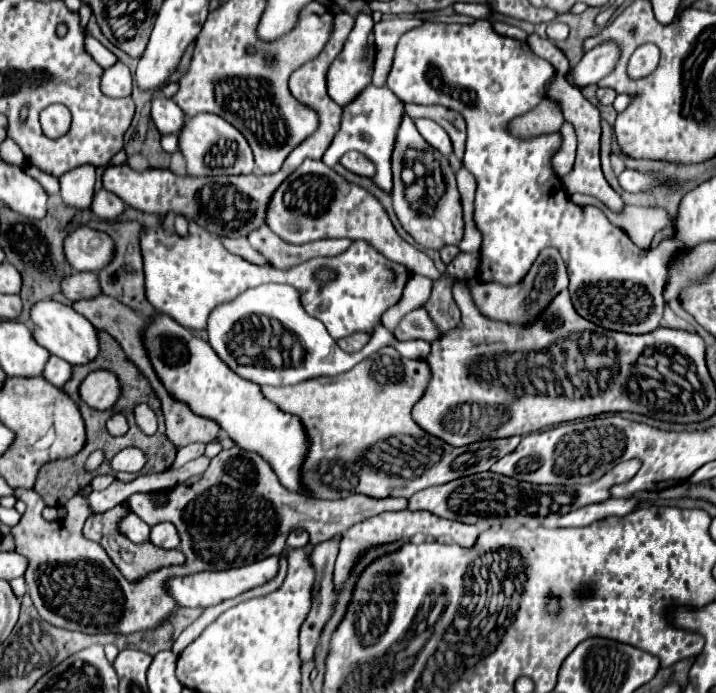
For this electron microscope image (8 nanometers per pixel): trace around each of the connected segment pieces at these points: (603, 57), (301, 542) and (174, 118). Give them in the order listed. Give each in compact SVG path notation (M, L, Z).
M602 43L600 47L592 49L588 55L582 57L582 61L570 69L572 83L576 87L586 87L592 83L598 83L608 75L608 71L614 69L618 59L618 47L614 43Z
M296 529L288 535L288 547L304 547L308 543L308 533L304 529Z
M154 97L150 115L160 133L178 133L184 127L184 113L172 99Z

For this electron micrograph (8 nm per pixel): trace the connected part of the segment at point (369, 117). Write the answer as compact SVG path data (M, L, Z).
M368 85L364 91L360 91L360 95L356 95L356 99L352 99L352 103L348 103L348 107L342 107L342 111L344 111L344 115L340 121L340 133L334 135L322 161L328 167L334 167L344 153L354 149L374 163L374 167L376 167L376 173L372 177L374 185L378 185L386 193L392 193L390 157L392 157L392 149L394 149L394 137L396 137L396 131L398 131L398 125L400 125L400 119L404 113L402 101L388 87Z

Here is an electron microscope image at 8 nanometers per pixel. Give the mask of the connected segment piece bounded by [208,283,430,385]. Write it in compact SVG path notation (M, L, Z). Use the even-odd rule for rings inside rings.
M276 283L248 289L236 299L220 303L220 307L216 307L216 311L208 317L208 343L236 375L258 385L296 385L312 377L340 375L388 345L402 357L410 359L424 359L430 353L428 341L396 341L382 323L364 349L358 353L346 353L328 335L324 323L302 309L300 293L290 285Z

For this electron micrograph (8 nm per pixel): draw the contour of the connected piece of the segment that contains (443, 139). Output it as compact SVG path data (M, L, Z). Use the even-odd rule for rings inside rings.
M416 119L414 123L416 123L420 135L422 135L434 149L438 149L438 151L440 151L442 155L446 155L446 157L452 153L450 137L448 137L448 133L446 133L438 123L434 123L434 121L430 121L430 119Z

